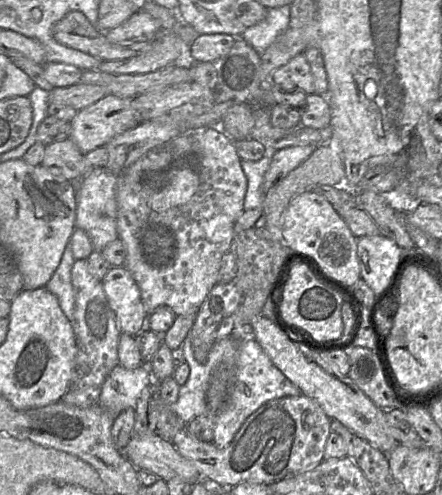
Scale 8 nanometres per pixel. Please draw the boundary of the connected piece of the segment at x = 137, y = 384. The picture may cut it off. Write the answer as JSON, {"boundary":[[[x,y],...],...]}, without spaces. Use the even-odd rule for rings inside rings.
{"boundary":[[[118,364],[108,375],[99,404],[115,417],[127,408],[134,408],[141,392],[152,386],[152,375],[147,365],[126,369]]]}

